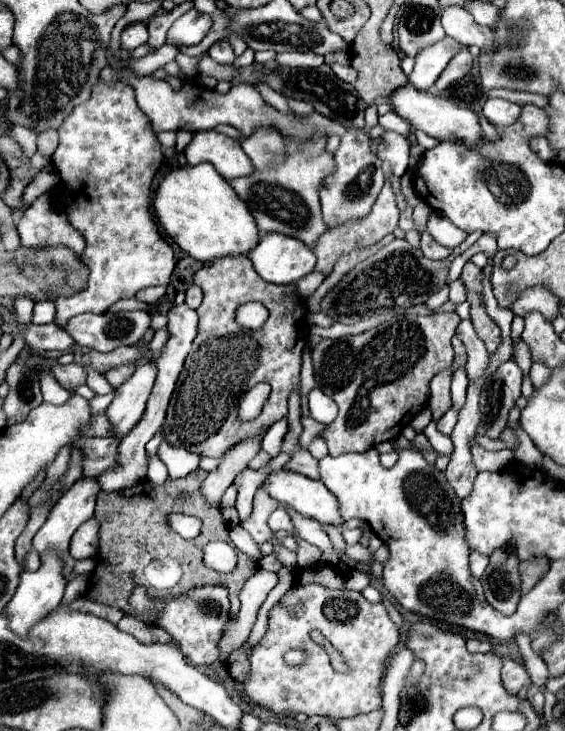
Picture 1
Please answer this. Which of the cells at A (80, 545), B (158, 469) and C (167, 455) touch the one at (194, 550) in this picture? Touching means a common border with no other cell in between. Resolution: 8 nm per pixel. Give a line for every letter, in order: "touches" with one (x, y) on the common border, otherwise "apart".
A: touches (97, 535)
B: touches (156, 483)
C: touches (184, 475)

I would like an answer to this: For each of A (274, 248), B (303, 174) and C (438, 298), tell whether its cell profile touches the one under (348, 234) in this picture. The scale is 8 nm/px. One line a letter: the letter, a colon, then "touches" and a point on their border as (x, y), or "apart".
A: touches (316, 259)
B: touches (319, 238)
C: apart

